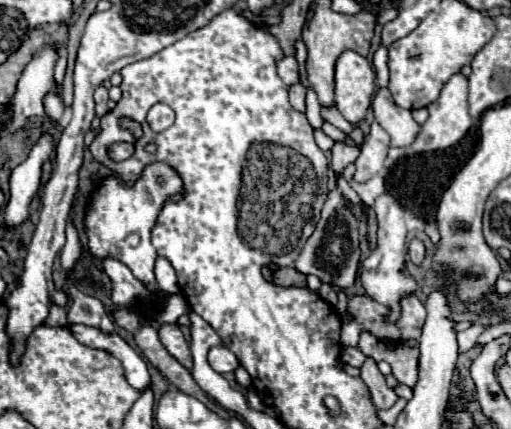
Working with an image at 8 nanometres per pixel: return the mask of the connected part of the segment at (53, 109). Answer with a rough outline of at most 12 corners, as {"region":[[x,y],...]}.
{"region":[[52,89],[44,97],[44,109],[50,117],[64,115],[62,99]]}

